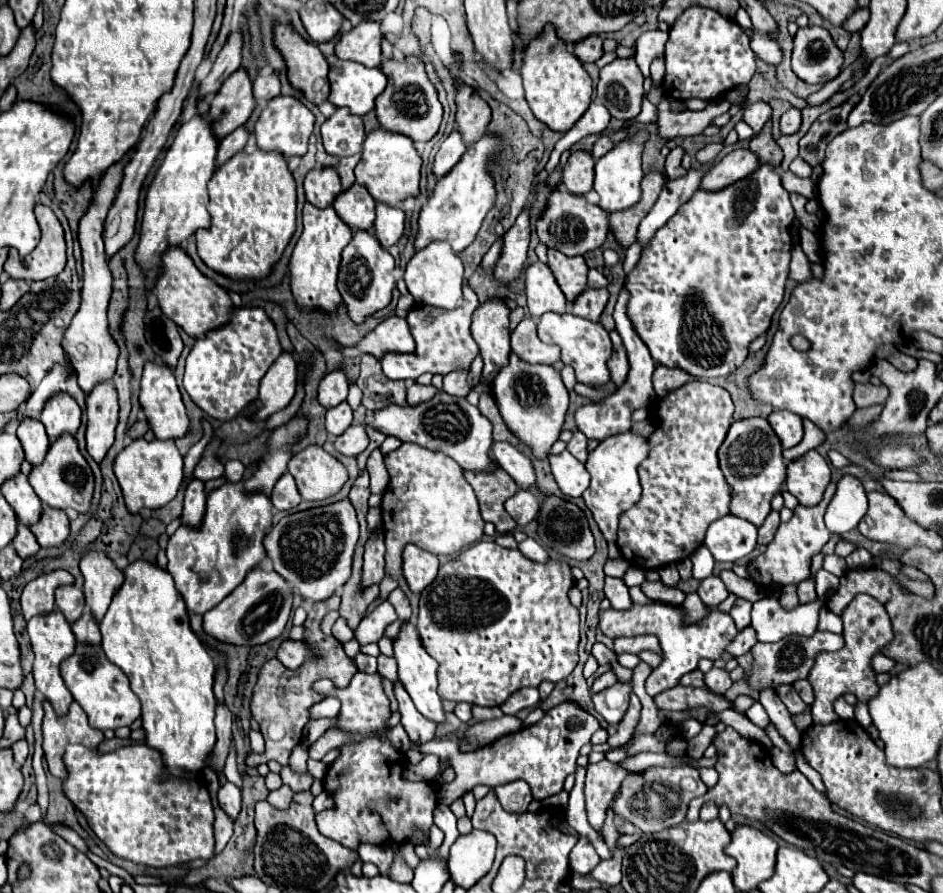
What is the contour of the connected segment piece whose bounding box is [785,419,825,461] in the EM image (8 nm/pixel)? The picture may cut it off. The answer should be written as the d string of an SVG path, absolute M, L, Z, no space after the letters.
M805 419L803 425L805 425L805 437L801 439L801 443L791 447L791 449L785 449L785 459L787 461L793 461L795 457L801 457L809 449L815 449L815 447L819 447L825 441L825 433L819 427L815 427L809 419Z

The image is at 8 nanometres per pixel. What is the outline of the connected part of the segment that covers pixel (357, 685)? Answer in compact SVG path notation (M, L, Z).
M359 671L345 689L335 689L331 681L319 679L313 689L323 697L337 697L341 701L333 729L361 735L361 741L339 745L339 757L329 765L323 785L325 793L333 797L335 807L317 813L319 831L351 851L357 851L361 843L387 847L401 845L411 841L415 831L421 831L423 837L427 837L429 827L433 825L433 811L439 803L437 791L427 781L409 781L403 777L405 757L387 737L391 709L381 687L381 675Z

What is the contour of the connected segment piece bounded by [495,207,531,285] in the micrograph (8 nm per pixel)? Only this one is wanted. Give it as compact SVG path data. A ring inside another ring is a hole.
M525 207L515 225L505 233L505 245L503 245L503 253L501 259L495 267L495 279L509 285L511 281L515 281L527 261L527 249L529 249L529 235L531 235L531 223L529 217L531 215L531 207Z

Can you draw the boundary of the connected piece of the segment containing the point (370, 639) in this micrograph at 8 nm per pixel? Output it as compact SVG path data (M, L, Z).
M389 601L379 603L355 629L355 639L359 645L377 643L383 637L383 629L397 619L397 613Z

